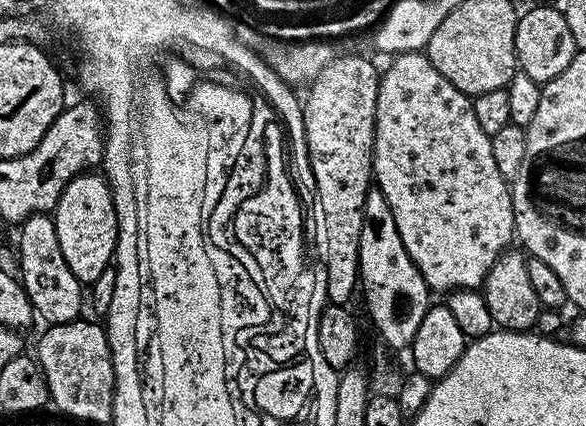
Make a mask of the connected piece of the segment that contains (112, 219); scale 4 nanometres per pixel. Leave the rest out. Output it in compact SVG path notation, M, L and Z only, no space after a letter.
M87 171L78 177L73 177L64 187L64 191L52 210L56 239L60 241L60 251L64 253L64 263L68 263L68 267L72 269L72 275L76 275L76 279L83 283L100 280L105 275L106 268L108 270L111 268L112 262L115 260L117 239L120 236L118 213L114 210L114 197L110 194L105 179L97 177L96 174L97 172Z

